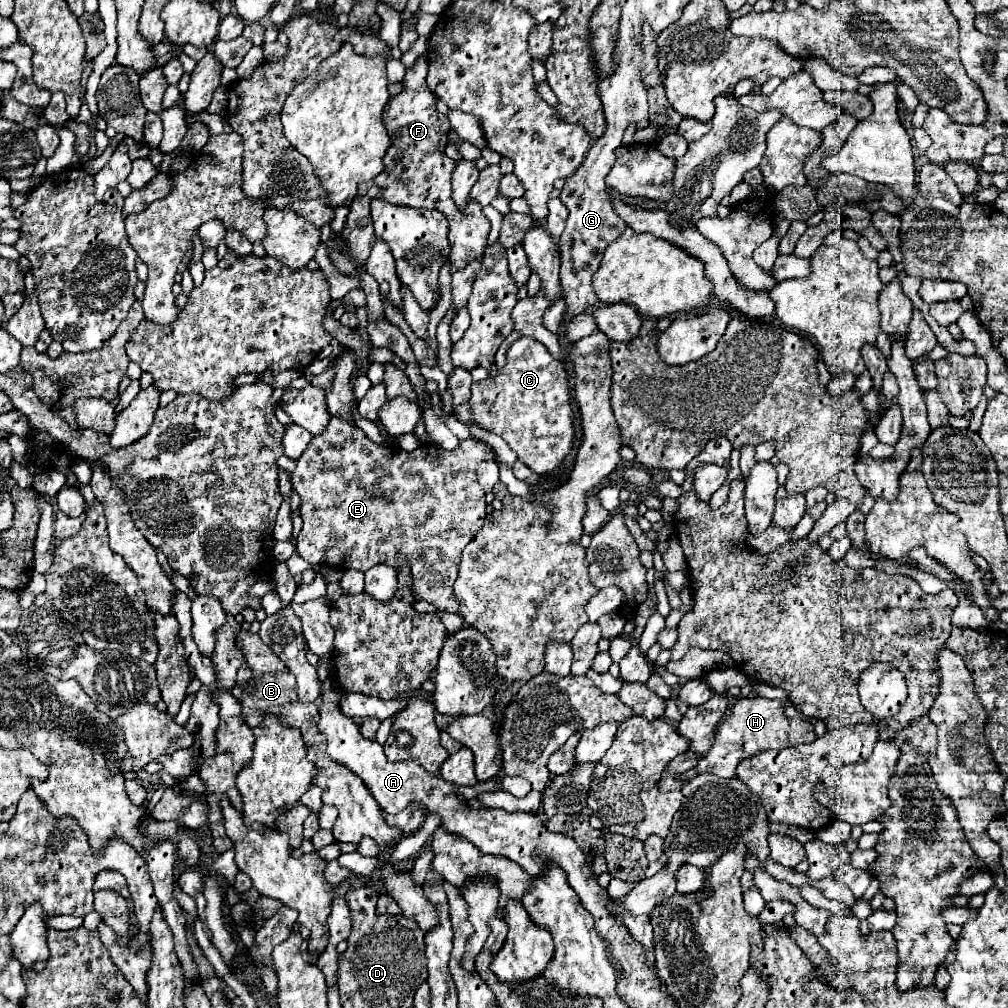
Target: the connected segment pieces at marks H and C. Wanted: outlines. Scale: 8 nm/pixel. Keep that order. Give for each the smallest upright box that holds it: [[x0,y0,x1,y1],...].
[[685,698,813,778],[469,336,573,474]]

